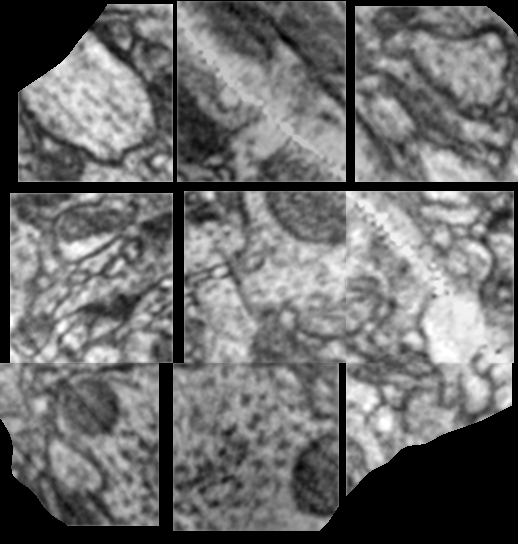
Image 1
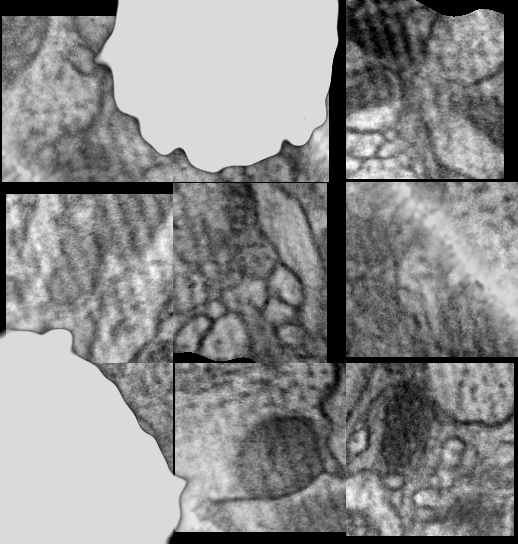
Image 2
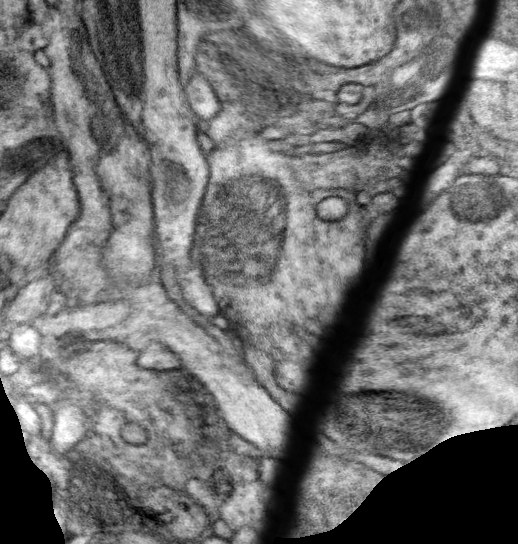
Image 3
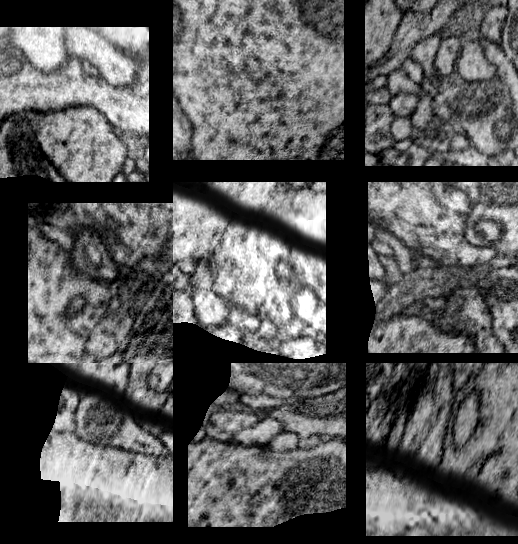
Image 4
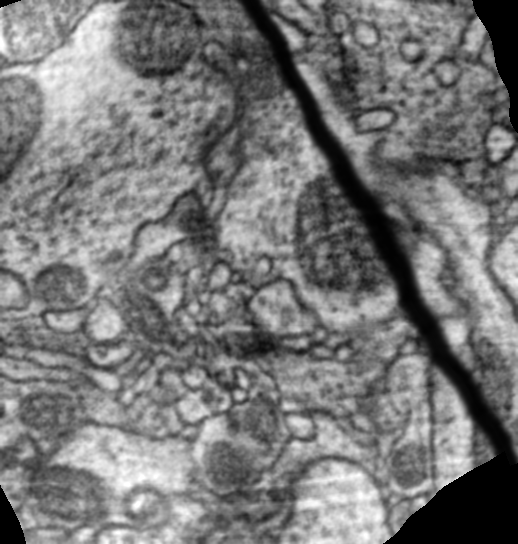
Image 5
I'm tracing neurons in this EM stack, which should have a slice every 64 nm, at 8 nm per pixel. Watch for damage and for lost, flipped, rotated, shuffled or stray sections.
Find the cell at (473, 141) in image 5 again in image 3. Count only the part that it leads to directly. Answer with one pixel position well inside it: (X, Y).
(94, 378)

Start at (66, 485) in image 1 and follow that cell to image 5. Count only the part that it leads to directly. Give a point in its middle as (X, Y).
(5, 289)

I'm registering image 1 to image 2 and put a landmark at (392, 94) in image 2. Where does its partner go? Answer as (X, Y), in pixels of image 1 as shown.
(64, 235)

